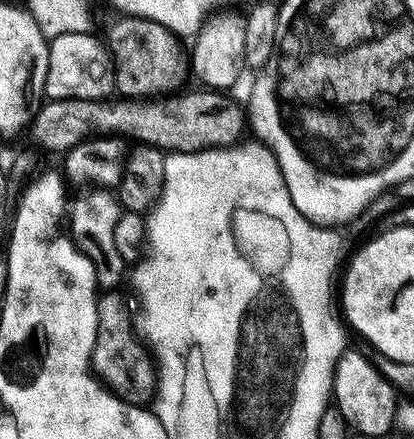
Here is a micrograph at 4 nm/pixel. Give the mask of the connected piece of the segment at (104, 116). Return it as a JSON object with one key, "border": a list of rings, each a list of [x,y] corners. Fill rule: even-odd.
{"border":[[[210,88],[188,89],[186,92],[176,92],[170,96],[155,96],[150,100],[57,100],[44,101],[35,121],[29,127],[29,134],[35,137],[39,146],[52,150],[58,156],[66,155],[77,144],[90,142],[100,136],[118,136],[120,139],[132,138],[132,143],[144,146],[155,146],[158,150],[173,154],[192,154],[198,150],[218,150],[221,146],[236,145],[245,134],[245,110],[238,106],[226,93]]]}

